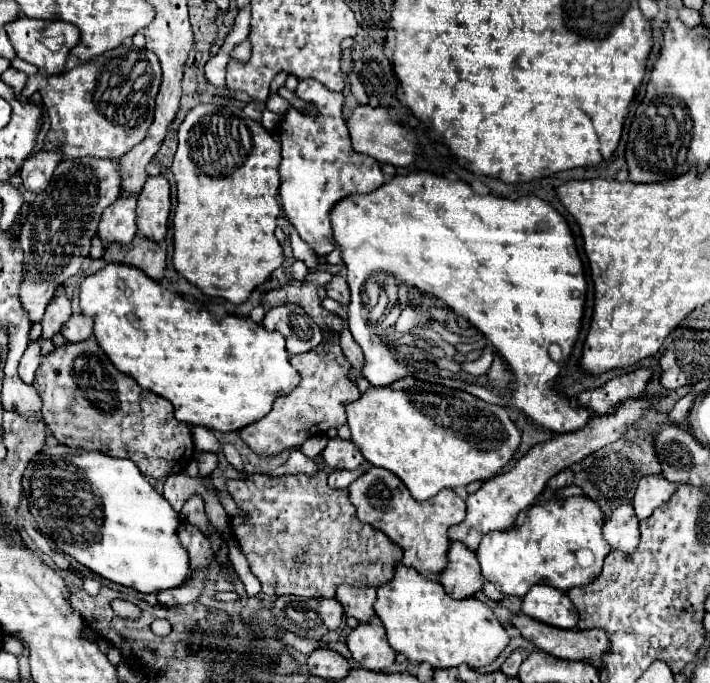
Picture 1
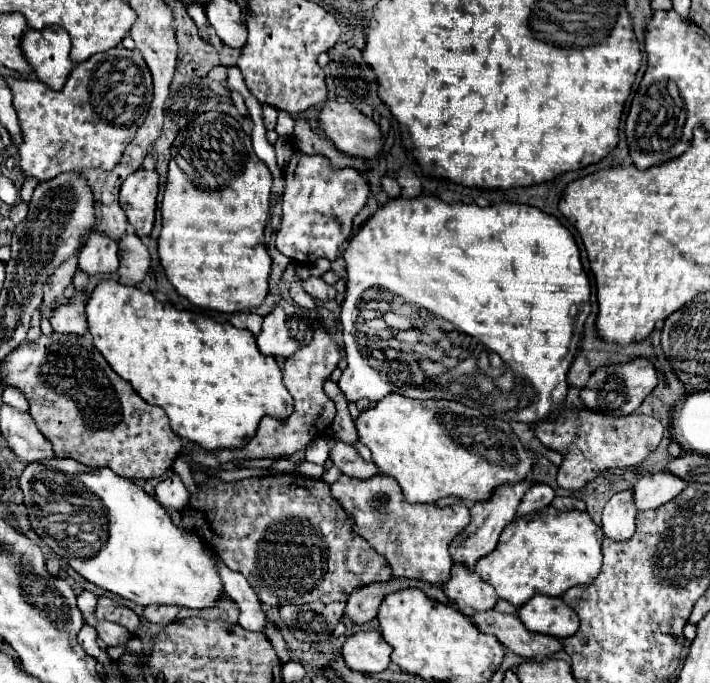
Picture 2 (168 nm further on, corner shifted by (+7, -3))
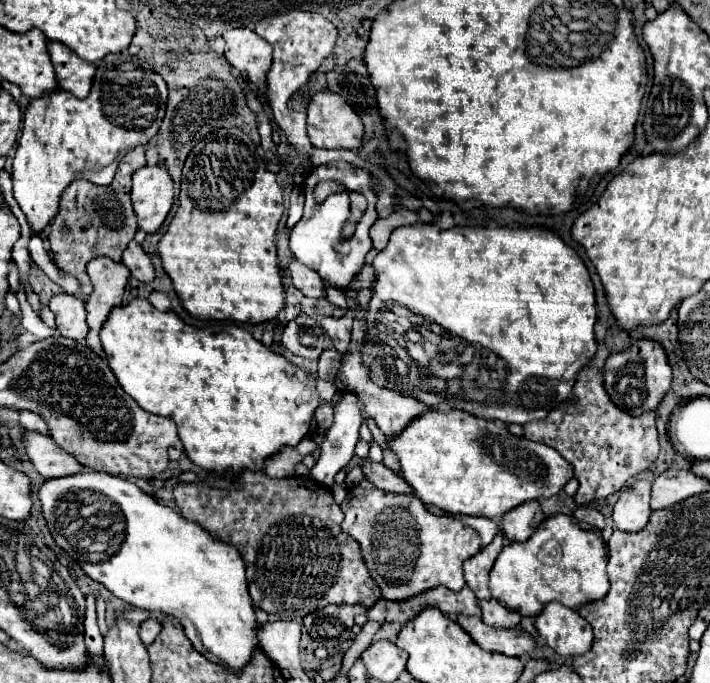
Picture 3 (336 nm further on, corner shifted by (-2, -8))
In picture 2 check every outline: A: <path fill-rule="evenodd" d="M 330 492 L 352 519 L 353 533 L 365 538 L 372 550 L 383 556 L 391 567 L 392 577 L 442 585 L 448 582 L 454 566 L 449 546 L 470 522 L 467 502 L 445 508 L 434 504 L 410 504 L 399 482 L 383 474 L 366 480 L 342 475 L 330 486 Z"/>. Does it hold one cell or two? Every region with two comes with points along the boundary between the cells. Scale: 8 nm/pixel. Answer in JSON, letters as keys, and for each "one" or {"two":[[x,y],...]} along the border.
{"A":"one"}

